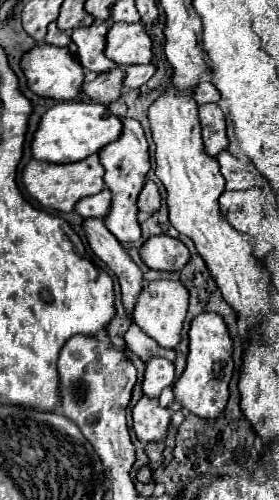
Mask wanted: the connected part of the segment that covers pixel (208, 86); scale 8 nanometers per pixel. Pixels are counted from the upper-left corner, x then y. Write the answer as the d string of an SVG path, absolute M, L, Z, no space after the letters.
M203 73L200 78L200 83L195 89L194 100L198 105L216 103L221 98L220 92L210 82L209 75L209 73Z

